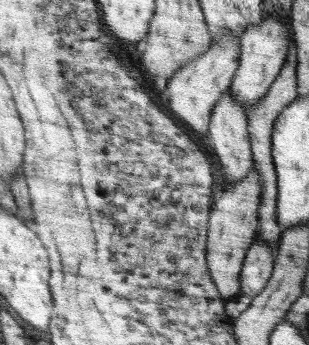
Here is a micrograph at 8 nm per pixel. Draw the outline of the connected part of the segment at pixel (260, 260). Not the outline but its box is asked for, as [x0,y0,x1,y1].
[239,238,274,297]

